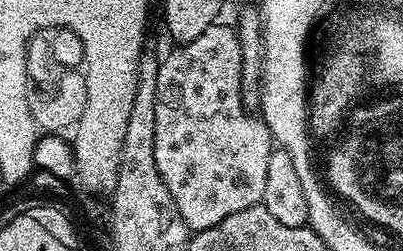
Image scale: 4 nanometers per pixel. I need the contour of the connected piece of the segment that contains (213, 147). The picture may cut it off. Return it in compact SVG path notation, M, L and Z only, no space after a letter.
M218 21L212 27L203 29L203 33L195 37L195 41L174 46L172 48L174 51L159 62L159 81L155 89L155 165L159 169L159 177L163 177L163 185L167 185L179 209L179 217L183 217L183 221L193 233L211 229L219 225L223 217L231 217L231 213L239 213L241 209L256 207L262 202L263 189L267 180L268 158L275 150L273 135L269 132L264 119L250 113L245 106L245 96L241 93L241 42L237 39L236 30L232 26L224 27L223 23Z

